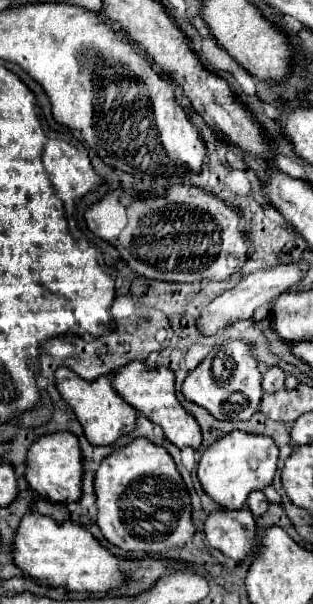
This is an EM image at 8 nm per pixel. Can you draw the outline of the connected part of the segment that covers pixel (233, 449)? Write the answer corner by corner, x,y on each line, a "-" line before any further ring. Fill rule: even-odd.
231,432
217,442
213,442
199,462
199,482
203,490
221,506
227,510
241,510
245,506
247,496
253,490
263,490
271,484
273,474
277,470
277,456
279,450
273,440
267,440
267,436
255,436
247,432

